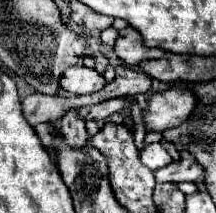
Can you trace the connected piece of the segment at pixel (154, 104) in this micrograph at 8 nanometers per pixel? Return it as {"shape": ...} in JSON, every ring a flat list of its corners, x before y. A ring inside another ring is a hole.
{"shape":[[167,89,149,97,147,107,143,109,145,131,165,131,175,125,181,125,195,107,195,95,189,89]]}

